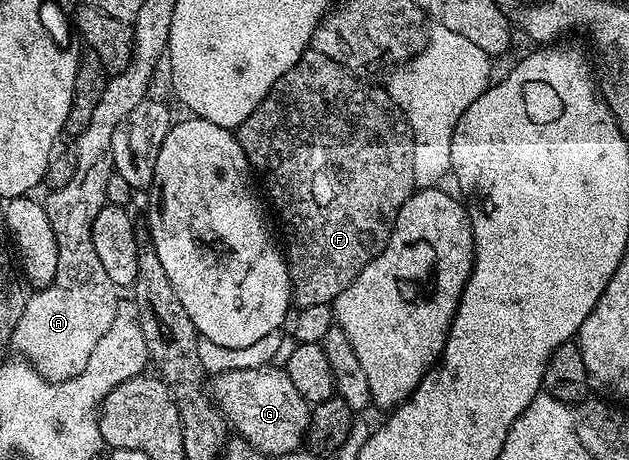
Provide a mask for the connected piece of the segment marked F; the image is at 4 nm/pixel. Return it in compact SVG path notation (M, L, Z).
M307 49L300 57L300 61L296 61L296 65L292 65L292 69L288 69L288 73L284 73L284 77L276 81L276 85L272 85L272 89L262 98L258 108L236 129L240 149L244 149L251 168L257 172L260 179L260 174L262 174L262 179L266 182L266 191L270 194L275 209L278 210L278 219L282 222L283 233L286 234L284 254L290 264L290 294L293 306L298 309L325 303L333 304L334 298L344 293L344 289L348 289L348 285L352 285L356 277L360 277L360 269L364 269L364 265L368 265L380 254L384 245L388 245L388 237L396 225L396 217L404 201L408 201L408 197L416 190L412 165L412 149L414 148L412 129L404 113L396 105L396 101L392 101L389 90L385 86L373 87L370 83L373 82L336 65L332 57L324 57L324 53L316 53L312 49Z

